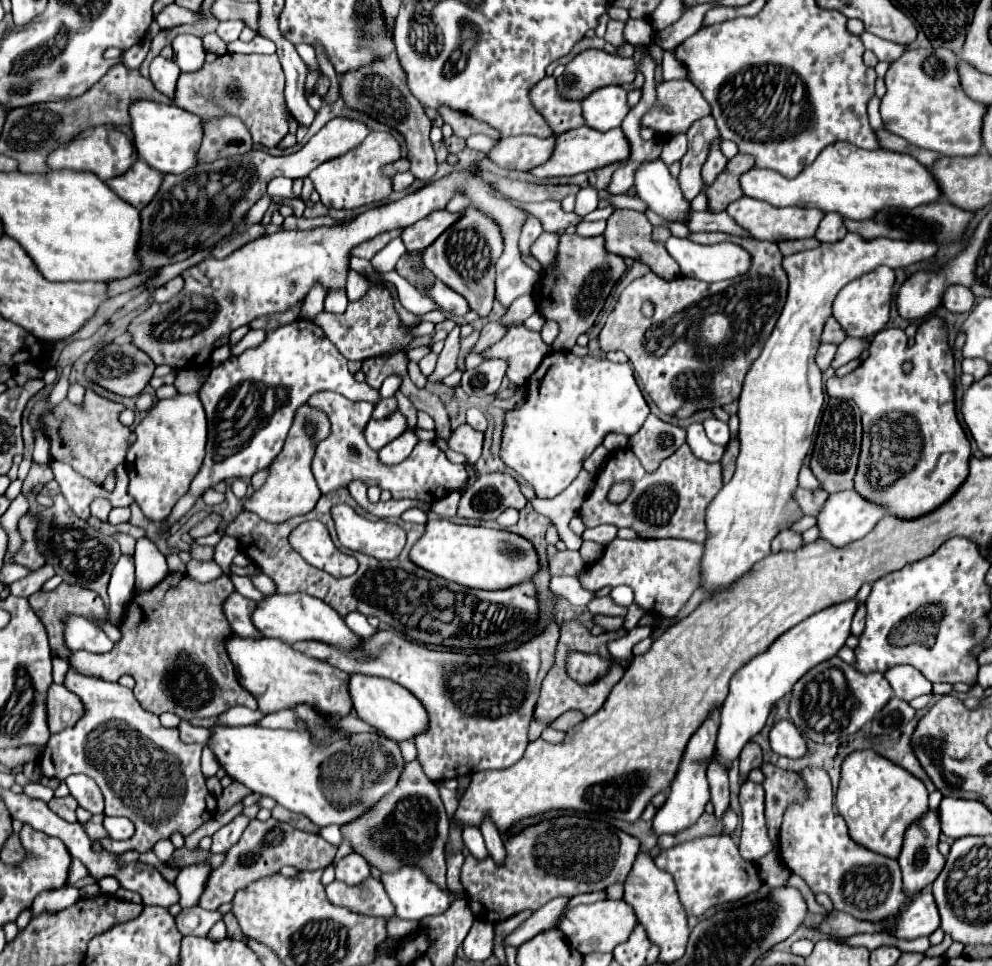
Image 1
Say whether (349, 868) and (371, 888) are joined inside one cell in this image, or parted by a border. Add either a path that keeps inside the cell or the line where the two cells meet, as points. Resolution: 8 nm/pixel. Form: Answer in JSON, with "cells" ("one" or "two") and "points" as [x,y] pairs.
{"cells":"two","points":[[336,880],[343,881],[348,885],[357,885],[358,883],[365,881],[370,876]]}

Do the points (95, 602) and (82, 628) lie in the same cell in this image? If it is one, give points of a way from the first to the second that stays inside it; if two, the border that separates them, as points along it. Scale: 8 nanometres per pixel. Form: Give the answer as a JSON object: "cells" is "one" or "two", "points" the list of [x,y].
{"cells":"two","points":[[73,652],[68,651],[66,649],[63,640],[63,618],[69,614],[76,614],[85,615],[88,619],[94,620]]}

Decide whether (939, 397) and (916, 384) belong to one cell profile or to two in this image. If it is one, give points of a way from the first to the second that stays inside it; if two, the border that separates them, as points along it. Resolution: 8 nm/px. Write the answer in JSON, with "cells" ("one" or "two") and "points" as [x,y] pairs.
{"cells":"one","points":[[929,389]]}

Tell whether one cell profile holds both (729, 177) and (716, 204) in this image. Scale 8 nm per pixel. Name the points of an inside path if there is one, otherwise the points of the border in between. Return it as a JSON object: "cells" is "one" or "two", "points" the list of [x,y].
{"cells":"one","points":[[725,191]]}

